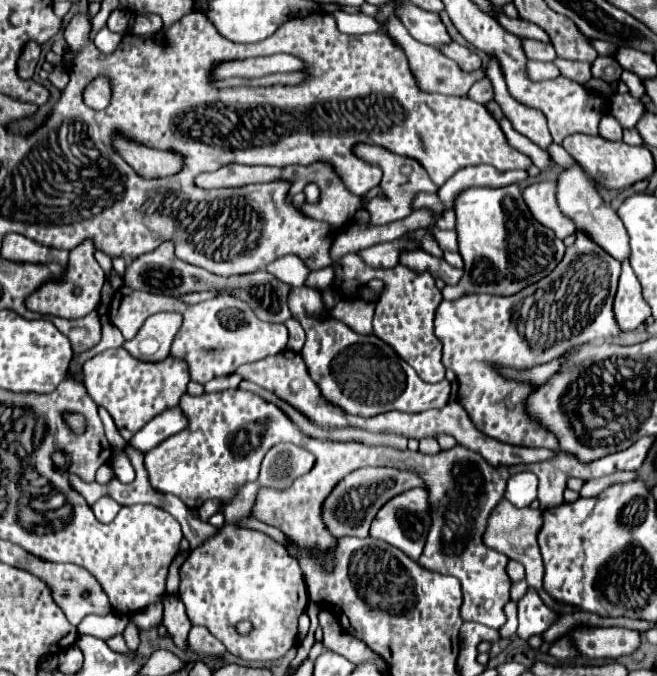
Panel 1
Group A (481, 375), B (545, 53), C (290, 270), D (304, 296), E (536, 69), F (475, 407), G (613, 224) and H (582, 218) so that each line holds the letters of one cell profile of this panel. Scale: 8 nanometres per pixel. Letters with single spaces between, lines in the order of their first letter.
A F
B
C
D
E
G H

